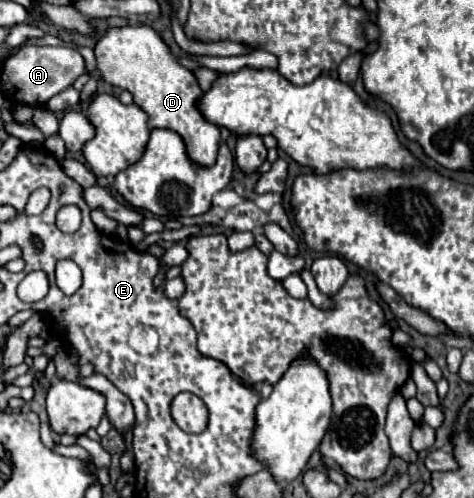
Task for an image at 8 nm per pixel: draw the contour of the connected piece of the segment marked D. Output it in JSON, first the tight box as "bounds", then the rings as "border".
{"bounds":[95,25,221,167],"border":[[[149,25],[107,29],[107,33],[95,45],[95,57],[101,77],[111,85],[127,89],[135,97],[135,105],[149,115],[149,127],[175,131],[183,139],[187,155],[193,163],[203,167],[211,167],[215,163],[221,137],[219,127],[203,119],[203,115],[197,111],[197,99],[203,91],[199,89],[195,75],[181,67],[169,53],[155,29]]]}

